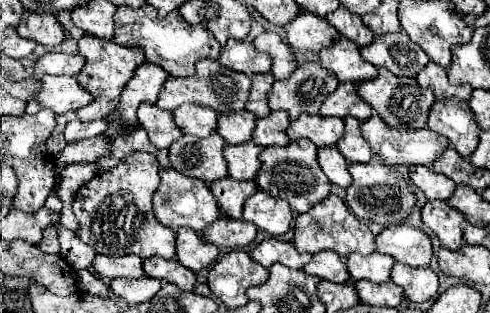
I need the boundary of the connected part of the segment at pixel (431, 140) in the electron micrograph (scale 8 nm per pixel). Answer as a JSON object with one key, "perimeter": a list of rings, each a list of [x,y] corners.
{"perimeter":[[[375,113],[361,125],[361,133],[365,137],[365,141],[369,143],[371,151],[375,153],[375,157],[379,157],[379,161],[383,165],[389,167],[413,167],[413,165],[425,165],[431,167],[433,161],[447,149],[449,141],[447,137],[441,137],[437,133],[433,133],[431,129],[419,129],[419,131],[395,131],[389,129],[387,125],[383,125],[381,117],[377,117]]]}

